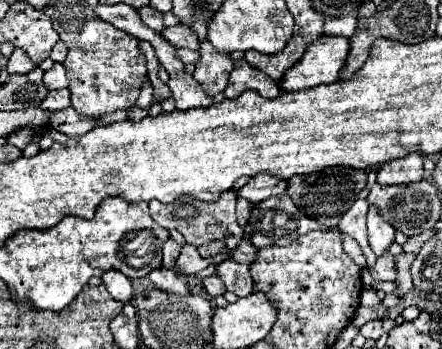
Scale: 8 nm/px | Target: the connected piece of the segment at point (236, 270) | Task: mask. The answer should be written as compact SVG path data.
M225 260L219 264L217 274L221 276L225 288L237 296L249 296L253 292L253 276L249 274L249 264L239 264Z

